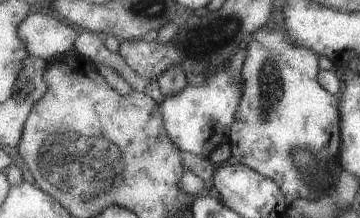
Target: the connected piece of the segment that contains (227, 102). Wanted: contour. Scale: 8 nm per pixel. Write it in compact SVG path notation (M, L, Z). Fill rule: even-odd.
M217 71L206 78L205 85L186 85L179 94L164 97L158 108L167 135L181 152L196 156L210 155L213 147L227 143L242 95L240 73L229 75L227 71Z

